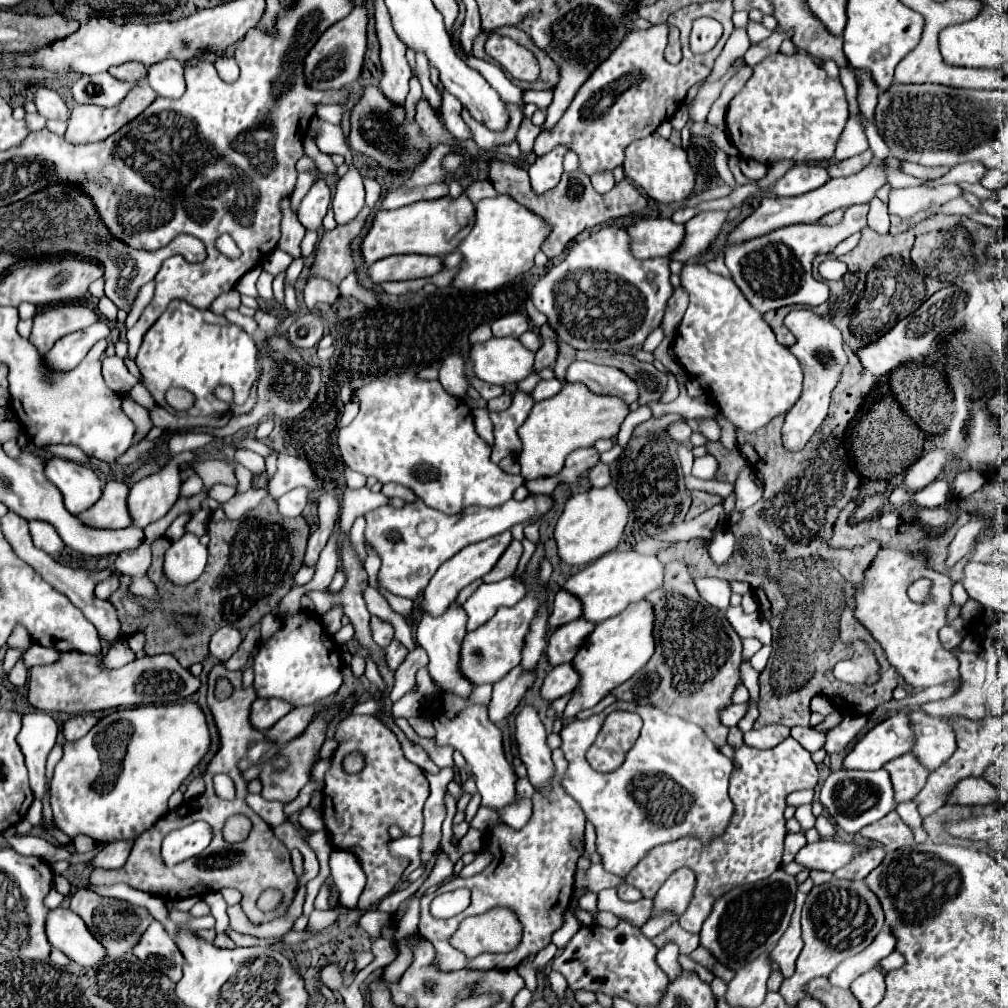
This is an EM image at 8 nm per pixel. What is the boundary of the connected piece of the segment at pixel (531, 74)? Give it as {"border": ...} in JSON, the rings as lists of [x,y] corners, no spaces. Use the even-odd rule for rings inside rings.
{"border":[[[491,35],[485,45],[485,51],[515,79],[535,81],[539,75],[539,65],[533,53],[525,47],[519,47],[509,37]]]}

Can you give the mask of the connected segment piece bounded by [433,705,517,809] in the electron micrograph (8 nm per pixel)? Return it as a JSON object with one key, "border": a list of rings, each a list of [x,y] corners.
{"border":[[[467,705],[453,719],[447,719],[445,715],[439,715],[433,721],[433,727],[437,731],[435,739],[437,739],[439,745],[451,745],[451,747],[459,749],[461,755],[465,757],[471,773],[475,775],[477,789],[483,797],[481,807],[501,809],[509,803],[515,803],[517,775],[515,775],[511,763],[505,759],[501,731],[487,719],[487,707],[485,705]]]}

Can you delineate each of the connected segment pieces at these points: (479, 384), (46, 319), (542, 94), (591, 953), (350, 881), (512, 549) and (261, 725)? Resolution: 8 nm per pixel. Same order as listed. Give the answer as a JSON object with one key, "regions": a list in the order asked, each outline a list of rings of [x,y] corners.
{"regions":[[[[467,375],[467,381],[469,381],[471,387],[475,387],[475,389],[479,391],[479,395],[481,395],[485,401],[491,399],[491,397],[499,397],[499,395],[503,393],[503,387],[489,385],[489,383],[485,383],[485,381],[479,381],[477,377],[469,377],[469,375]]],[[[59,305],[51,307],[41,315],[35,315],[33,319],[33,331],[29,335],[29,341],[39,351],[49,351],[55,341],[61,337],[81,331],[89,325],[93,325],[99,319],[99,315],[87,307],[87,305]]],[[[523,91],[523,103],[533,103],[543,111],[551,103],[551,95],[551,91]]],[[[619,921],[615,929],[584,926],[567,943],[567,947],[553,957],[551,969],[561,973],[567,981],[567,987],[575,991],[601,991],[609,997],[623,997],[631,1001],[635,1007],[647,1007],[661,1003],[669,979],[655,963],[657,947],[651,939],[647,939],[639,927]]],[[[333,849],[329,857],[329,867],[331,867],[331,879],[339,889],[341,903],[345,903],[345,907],[353,911],[365,887],[365,873],[361,871],[361,865],[357,863],[351,851]]],[[[519,541],[509,543],[509,547],[505,549],[505,555],[501,555],[501,559],[497,561],[497,567],[493,571],[489,571],[489,575],[485,575],[483,581],[499,581],[499,579],[511,577],[517,569],[521,553],[523,553],[523,547]]],[[[255,699],[251,705],[249,721],[253,723],[255,729],[265,731],[273,727],[273,723],[277,723],[289,711],[291,711],[291,705],[281,699]]]]}

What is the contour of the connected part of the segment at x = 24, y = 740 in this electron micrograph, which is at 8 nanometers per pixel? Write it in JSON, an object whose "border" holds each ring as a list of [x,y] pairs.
{"border":[[[33,711],[23,715],[23,727],[17,735],[17,743],[25,755],[31,789],[37,799],[47,797],[45,759],[55,745],[57,733],[59,733],[59,727],[51,715],[43,711]]]}

